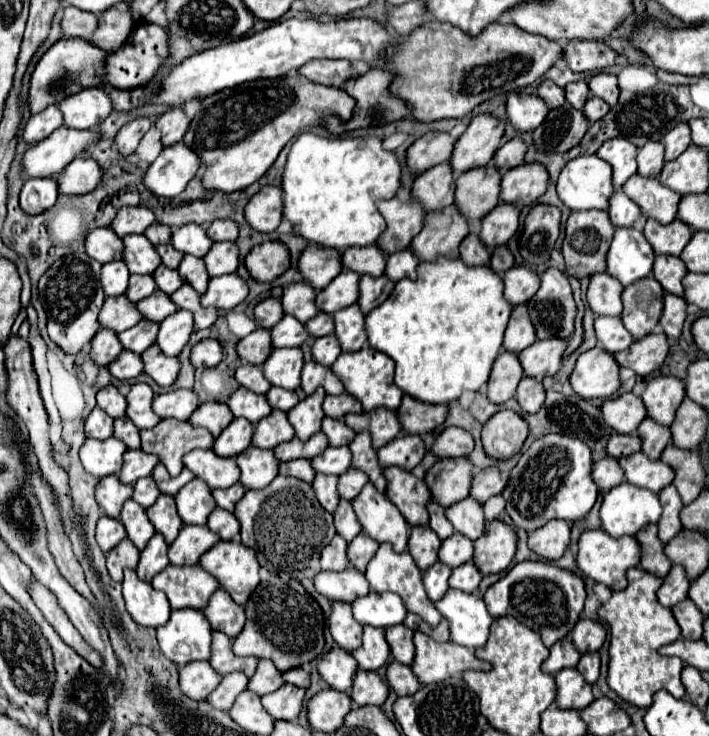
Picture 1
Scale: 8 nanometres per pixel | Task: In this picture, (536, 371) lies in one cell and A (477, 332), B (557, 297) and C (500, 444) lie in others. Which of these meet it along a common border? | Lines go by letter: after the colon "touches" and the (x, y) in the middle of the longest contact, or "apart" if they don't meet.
A: apart
B: touches (551, 337)
C: apart

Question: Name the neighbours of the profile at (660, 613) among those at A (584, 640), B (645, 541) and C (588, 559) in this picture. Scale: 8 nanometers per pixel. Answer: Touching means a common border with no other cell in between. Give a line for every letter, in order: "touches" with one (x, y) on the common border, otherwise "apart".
A: touches (605, 625)
B: touches (650, 572)
C: touches (626, 578)

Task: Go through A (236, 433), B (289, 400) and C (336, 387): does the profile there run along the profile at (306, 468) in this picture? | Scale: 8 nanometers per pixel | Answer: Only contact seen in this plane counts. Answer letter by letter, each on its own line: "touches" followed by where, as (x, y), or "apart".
A: apart
B: apart
C: apart

